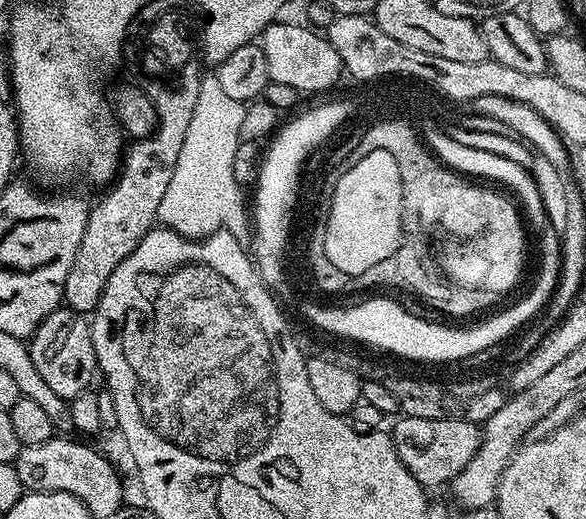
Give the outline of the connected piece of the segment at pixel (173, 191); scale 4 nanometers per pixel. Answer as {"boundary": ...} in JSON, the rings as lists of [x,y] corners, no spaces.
{"boundary":[[[215,76],[204,79],[191,124],[175,161],[171,182],[163,195],[163,202],[159,204],[157,222],[162,227],[182,234],[184,238],[204,240],[228,227],[225,226],[228,222],[244,220],[243,187],[235,180],[233,165],[239,153],[239,124],[243,124],[245,107],[246,103],[231,100],[231,96],[224,94]]]}

